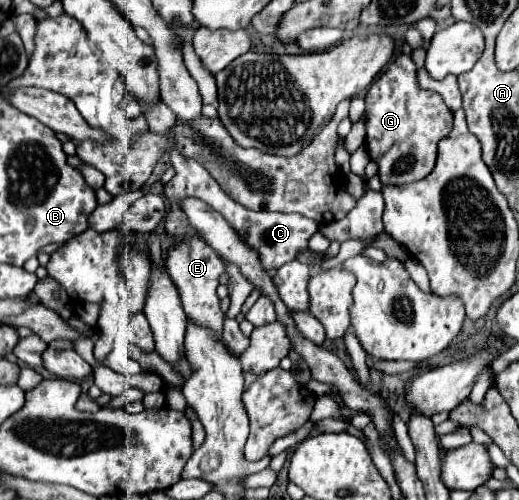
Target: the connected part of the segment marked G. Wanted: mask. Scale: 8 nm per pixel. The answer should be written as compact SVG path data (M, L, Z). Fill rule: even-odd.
M397 55L365 95L365 143L371 159L379 165L383 185L403 185L429 175L437 159L437 143L453 129L453 111L443 103L441 95L423 91L417 85L415 71L417 67L409 55Z

